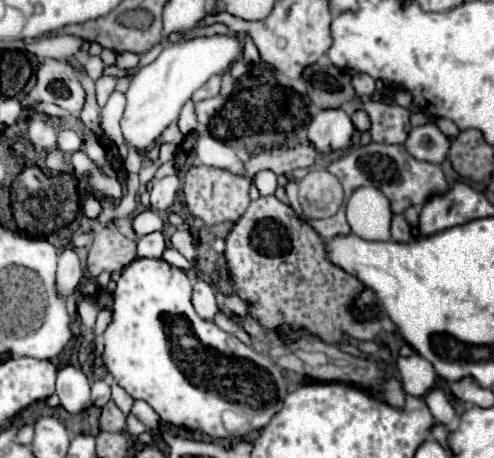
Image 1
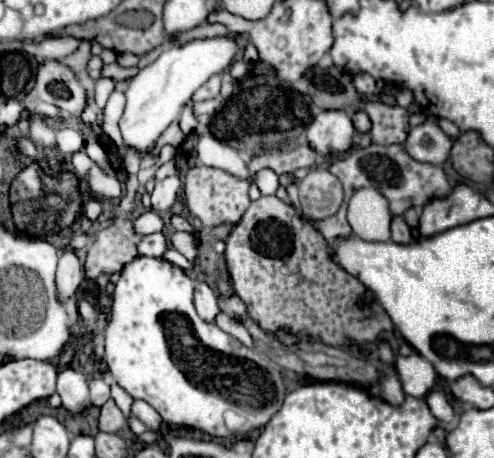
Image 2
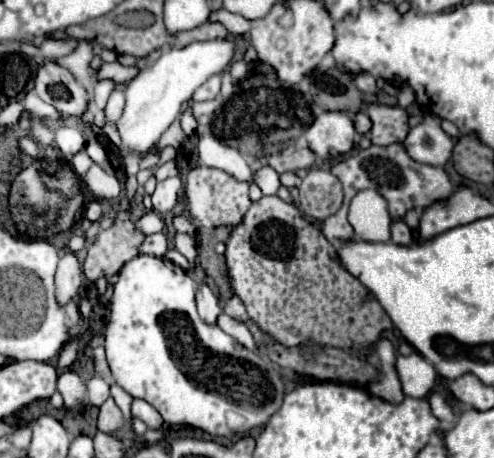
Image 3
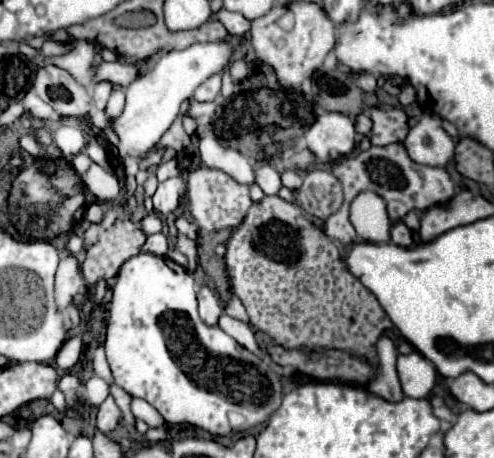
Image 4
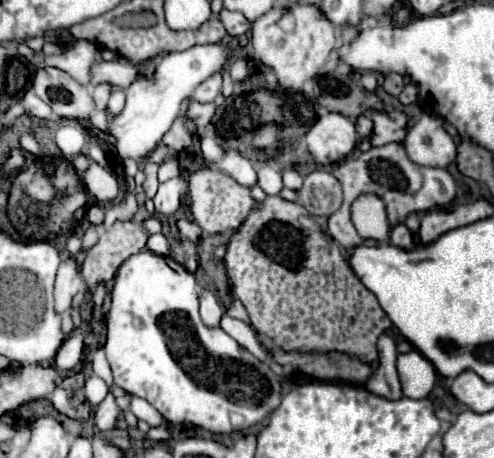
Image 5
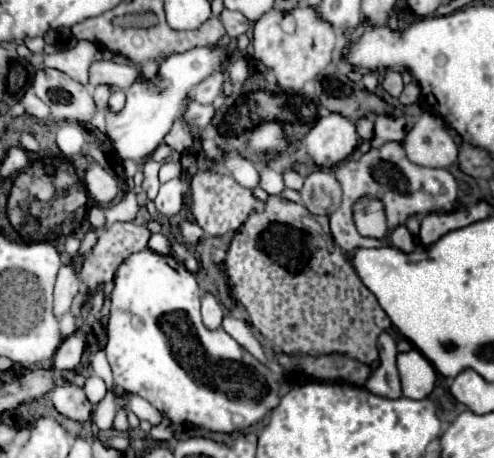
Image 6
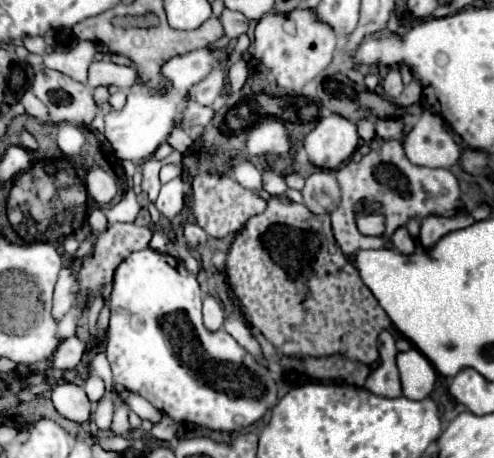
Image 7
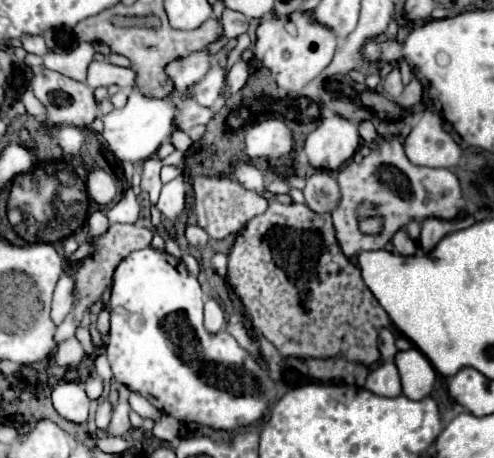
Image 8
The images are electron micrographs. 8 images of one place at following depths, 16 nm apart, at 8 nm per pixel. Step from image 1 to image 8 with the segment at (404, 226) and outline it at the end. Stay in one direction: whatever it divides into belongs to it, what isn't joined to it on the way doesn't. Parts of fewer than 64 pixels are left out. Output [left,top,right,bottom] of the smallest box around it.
[392,228,418,256]

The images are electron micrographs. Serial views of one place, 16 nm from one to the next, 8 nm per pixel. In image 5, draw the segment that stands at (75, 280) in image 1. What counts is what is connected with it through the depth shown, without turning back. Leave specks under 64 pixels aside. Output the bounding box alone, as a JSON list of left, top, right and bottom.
[54,256,84,312]

